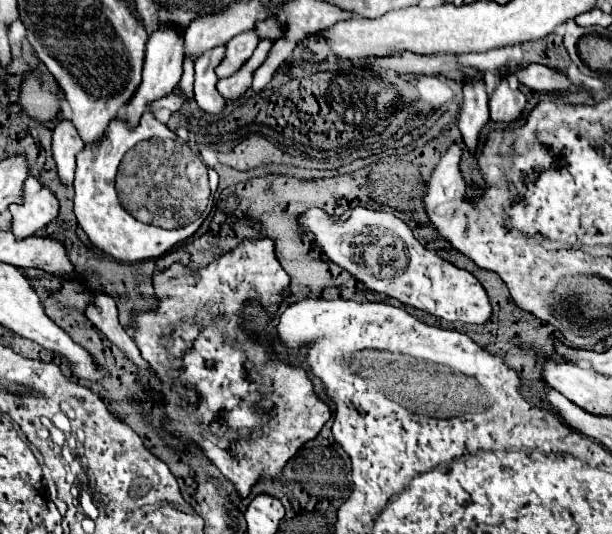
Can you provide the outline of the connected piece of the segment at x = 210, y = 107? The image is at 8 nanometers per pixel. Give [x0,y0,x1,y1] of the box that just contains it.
[193,47,225,115]

